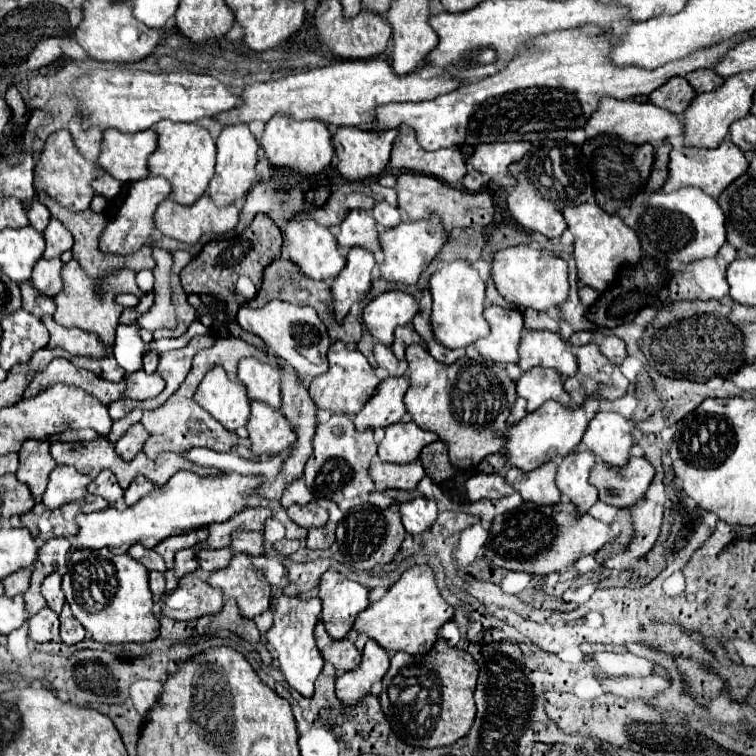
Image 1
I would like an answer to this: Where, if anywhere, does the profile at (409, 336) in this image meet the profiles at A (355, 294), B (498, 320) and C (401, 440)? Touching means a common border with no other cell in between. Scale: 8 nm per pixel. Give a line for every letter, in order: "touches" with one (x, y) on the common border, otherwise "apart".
A: apart
B: apart
C: apart

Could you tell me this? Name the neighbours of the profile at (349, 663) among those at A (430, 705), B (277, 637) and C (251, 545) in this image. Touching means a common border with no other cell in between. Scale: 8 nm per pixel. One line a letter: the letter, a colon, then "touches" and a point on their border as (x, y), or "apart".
A: apart
B: touches (315, 642)
C: apart

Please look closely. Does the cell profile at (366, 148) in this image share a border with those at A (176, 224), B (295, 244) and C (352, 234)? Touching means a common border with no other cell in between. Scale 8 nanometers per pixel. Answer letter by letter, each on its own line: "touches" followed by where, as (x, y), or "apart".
A: apart
B: apart
C: apart

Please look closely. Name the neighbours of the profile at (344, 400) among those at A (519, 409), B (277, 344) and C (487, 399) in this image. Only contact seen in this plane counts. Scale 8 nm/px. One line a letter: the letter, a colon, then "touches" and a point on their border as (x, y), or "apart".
A: apart
B: touches (327, 362)
C: apart

